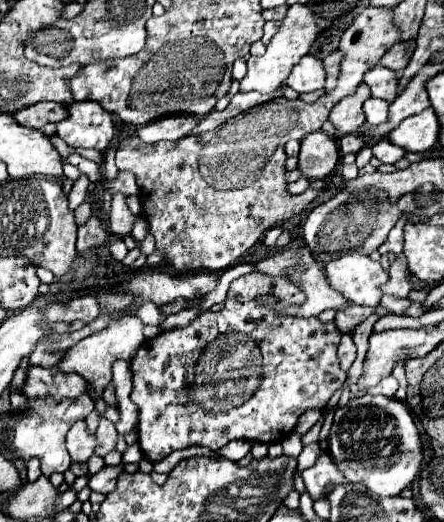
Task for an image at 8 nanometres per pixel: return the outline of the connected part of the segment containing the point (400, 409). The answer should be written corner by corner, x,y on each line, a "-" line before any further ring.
358,396
334,414
328,452
348,482
364,484
376,496
398,496
418,476
422,442
408,406
388,396

